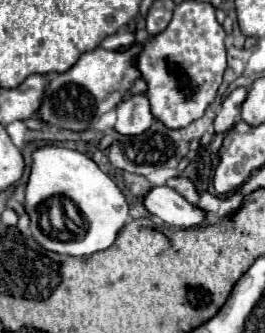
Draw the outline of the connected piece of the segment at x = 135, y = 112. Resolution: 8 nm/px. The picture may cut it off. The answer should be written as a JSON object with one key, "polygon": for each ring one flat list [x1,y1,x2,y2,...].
{"polygon":[[145,93,125,97,123,103,119,103,115,111,117,111,115,131,119,131,121,135,141,135,155,121]]}

